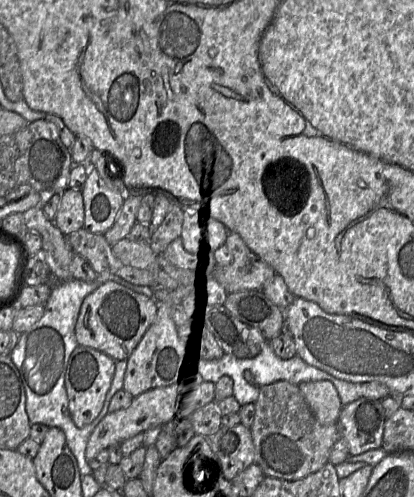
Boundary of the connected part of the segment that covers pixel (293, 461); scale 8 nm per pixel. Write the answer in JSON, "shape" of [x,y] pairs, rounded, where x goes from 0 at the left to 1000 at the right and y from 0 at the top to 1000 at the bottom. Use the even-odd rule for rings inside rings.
{"shape":[[[674,765],[630,779],[614,849],[604,861],[614,932],[650,960],[691,968],[725,966],[795,930],[804,895],[824,879],[816,849],[778,855],[761,841],[720,775]]]}

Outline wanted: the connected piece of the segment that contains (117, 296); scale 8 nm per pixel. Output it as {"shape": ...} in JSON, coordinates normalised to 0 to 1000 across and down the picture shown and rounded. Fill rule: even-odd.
{"shape":[[[258,565],[200,604],[181,654],[181,678],[196,696],[237,704],[278,726],[307,724],[372,646],[377,628],[379,610],[370,600]]]}

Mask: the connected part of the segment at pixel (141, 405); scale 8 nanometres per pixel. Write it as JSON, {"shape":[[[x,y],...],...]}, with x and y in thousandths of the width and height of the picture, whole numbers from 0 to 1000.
{"shape":[[[442,753],[408,773],[355,785],[321,799],[309,819],[278,829],[261,829],[215,879],[205,905],[210,930],[225,924],[244,905],[258,903],[278,889],[292,891],[333,871],[348,871],[372,857],[386,857],[406,837],[435,827],[444,813],[498,773],[495,765],[476,753]]]}

